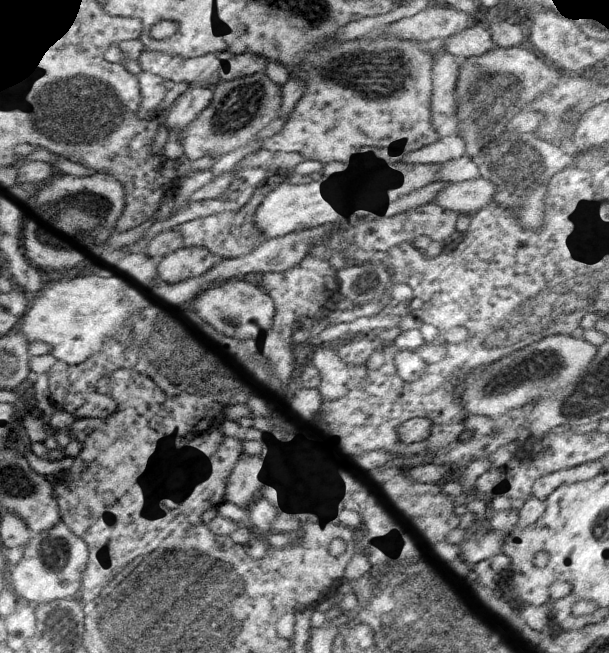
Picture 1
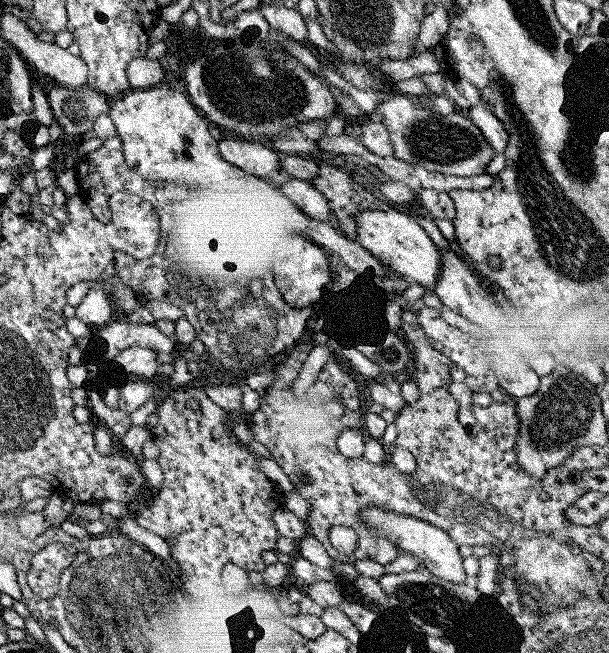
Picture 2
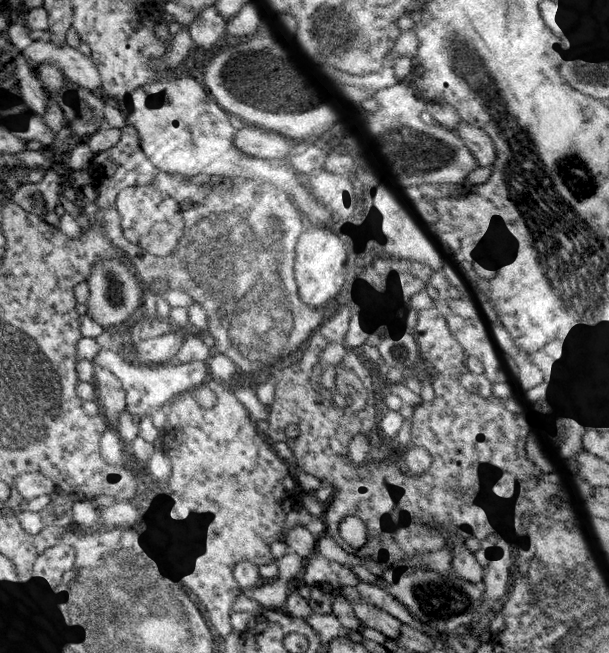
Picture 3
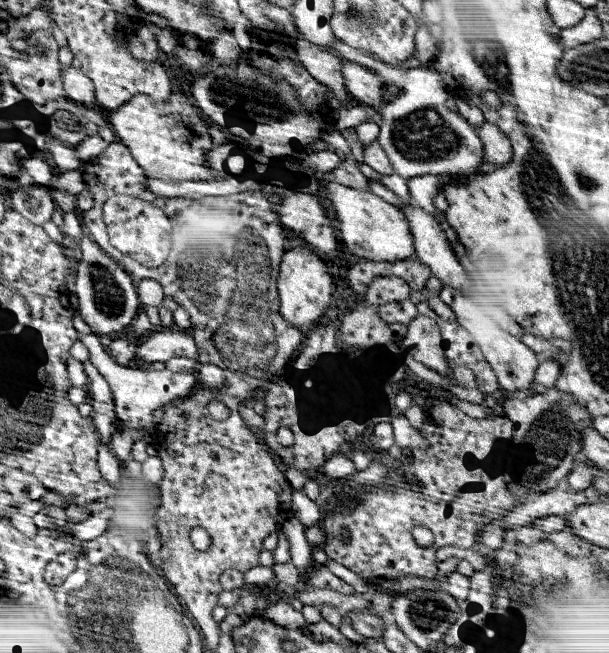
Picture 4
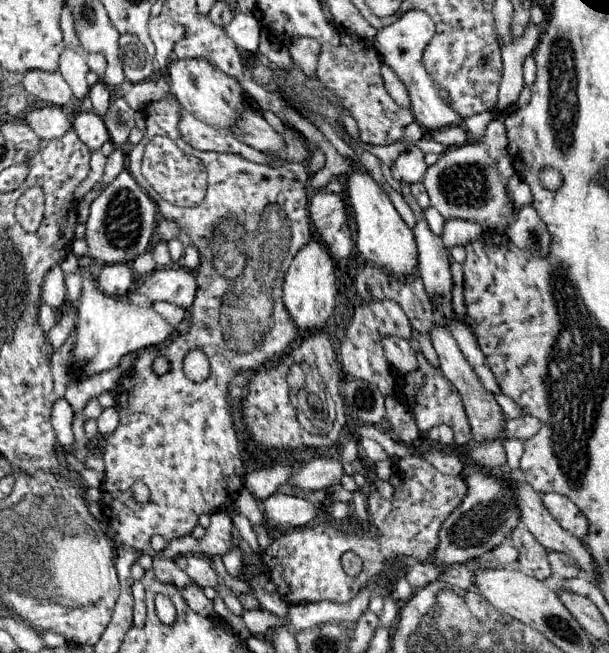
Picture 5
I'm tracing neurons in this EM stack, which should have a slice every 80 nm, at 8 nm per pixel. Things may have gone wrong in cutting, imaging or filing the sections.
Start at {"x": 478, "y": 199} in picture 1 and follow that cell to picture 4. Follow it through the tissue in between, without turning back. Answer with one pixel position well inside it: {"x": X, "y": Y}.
{"x": 514, "y": 365}

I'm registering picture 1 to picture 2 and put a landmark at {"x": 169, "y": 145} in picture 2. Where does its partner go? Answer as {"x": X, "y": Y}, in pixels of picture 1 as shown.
{"x": 89, "y": 316}

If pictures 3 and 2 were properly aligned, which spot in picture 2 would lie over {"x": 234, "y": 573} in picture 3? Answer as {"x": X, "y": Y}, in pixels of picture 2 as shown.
{"x": 225, "y": 579}

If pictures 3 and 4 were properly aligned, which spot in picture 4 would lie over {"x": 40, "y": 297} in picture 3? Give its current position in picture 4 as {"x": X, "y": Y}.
{"x": 33, "y": 301}

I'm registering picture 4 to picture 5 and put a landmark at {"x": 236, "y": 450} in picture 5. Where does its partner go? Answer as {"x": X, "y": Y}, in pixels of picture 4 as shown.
{"x": 280, "y": 472}

